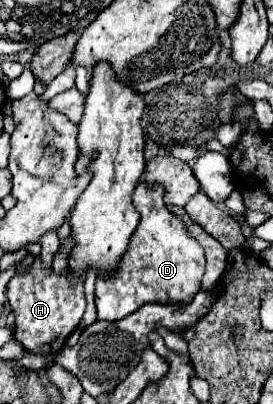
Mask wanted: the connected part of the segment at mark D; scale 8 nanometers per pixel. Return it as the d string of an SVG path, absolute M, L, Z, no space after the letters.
M144 183L136 187L134 205L140 213L140 225L136 235L132 235L128 255L124 255L124 263L120 263L116 279L96 285L98 320L118 321L138 311L142 305L146 305L146 301L162 305L176 303L186 307L188 301L200 291L200 279L204 275L204 251L186 233L180 219L168 211L162 195L162 187L148 189Z

